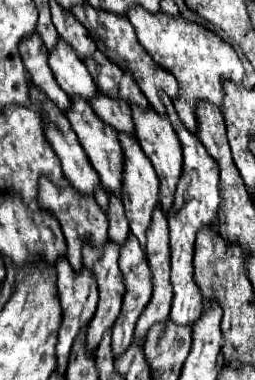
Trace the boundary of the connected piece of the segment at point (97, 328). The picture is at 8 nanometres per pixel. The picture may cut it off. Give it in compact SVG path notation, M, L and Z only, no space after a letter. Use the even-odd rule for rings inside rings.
M107 243L107 249L99 253L99 249L83 249L83 265L95 275L97 289L99 289L99 305L97 313L87 327L87 343L85 351L95 353L103 333L113 327L115 319L121 311L121 297L123 297L123 277L119 273L119 247L115 243Z

